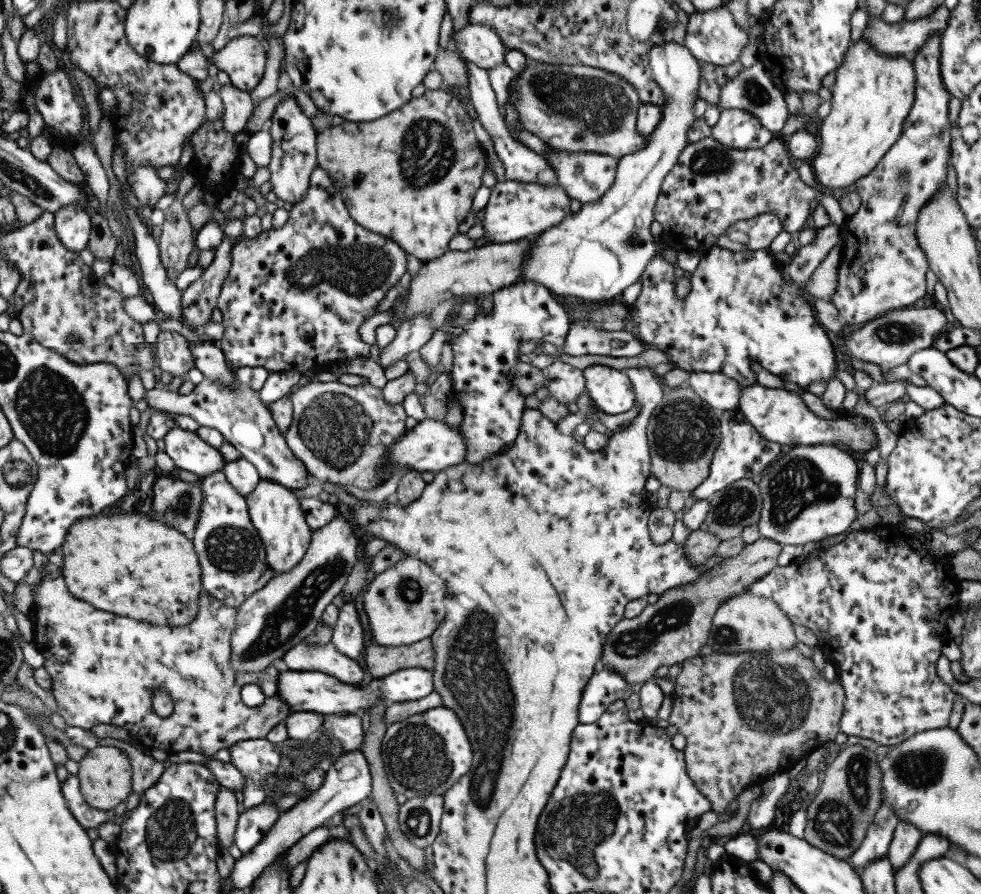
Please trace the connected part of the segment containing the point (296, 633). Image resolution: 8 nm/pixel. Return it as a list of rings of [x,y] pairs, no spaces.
[[[348,516],[334,517],[331,522],[321,530],[317,529],[312,534],[310,547],[306,550],[303,559],[290,572],[272,577],[264,588],[251,595],[238,609],[236,629],[231,634],[230,663],[236,671],[258,672],[270,666],[274,660],[282,658],[288,649],[300,641],[306,640],[318,626],[324,610],[338,596],[346,584],[346,580],[352,572],[352,567],[358,558],[358,540],[354,536],[354,530],[348,523]]]

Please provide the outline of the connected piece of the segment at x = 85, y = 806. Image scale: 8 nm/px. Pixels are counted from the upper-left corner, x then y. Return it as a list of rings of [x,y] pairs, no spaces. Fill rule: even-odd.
[[[69,774],[68,777],[61,782],[61,786],[68,809],[70,809],[76,821],[78,821],[84,829],[99,828],[103,822],[114,819],[114,810],[104,812],[97,808],[92,808],[92,806],[86,802],[82,791],[79,789],[78,775]]]

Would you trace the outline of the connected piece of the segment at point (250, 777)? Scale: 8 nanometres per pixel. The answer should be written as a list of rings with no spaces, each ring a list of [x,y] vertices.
[[[267,739],[240,741],[228,748],[230,762],[246,777],[242,788],[242,806],[245,810],[264,802],[264,781],[280,767],[281,756],[278,748]]]

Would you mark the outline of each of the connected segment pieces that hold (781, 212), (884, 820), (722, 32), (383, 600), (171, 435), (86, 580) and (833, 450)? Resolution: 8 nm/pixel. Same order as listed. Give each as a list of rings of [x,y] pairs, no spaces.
[[[712,136],[688,143],[676,160],[676,166],[664,177],[654,208],[654,218],[664,230],[670,231],[680,244],[704,252],[716,246],[716,241],[728,227],[740,220],[748,220],[764,213],[776,214],[782,220],[784,232],[795,235],[806,227],[811,217],[814,187],[805,184],[794,166],[784,139],[774,137],[764,148],[740,150],[714,140]]]
[[[882,804],[878,808],[874,822],[868,827],[864,840],[848,858],[854,864],[856,872],[861,875],[866,864],[872,864],[878,858],[887,856],[893,832],[898,823],[898,816],[888,804]]]
[[[726,6],[709,12],[694,12],[689,16],[686,27],[684,45],[692,57],[702,61],[708,68],[711,66],[731,66],[739,62],[742,50],[749,44],[749,35],[738,27],[736,20]]]
[[[404,556],[382,573],[371,575],[363,603],[374,642],[382,646],[403,647],[432,636],[446,616],[443,604],[446,595],[444,580],[428,564],[416,558]]]
[[[172,427],[164,436],[165,452],[174,461],[177,469],[190,471],[204,478],[223,470],[224,456],[195,432]]]
[[[94,514],[80,517],[68,528],[62,550],[62,576],[71,594],[104,612],[158,625],[186,625],[198,615],[202,568],[192,540],[149,515]]]
[[[822,443],[787,448],[760,480],[759,490],[763,501],[763,510],[757,523],[760,537],[784,547],[820,543],[825,538],[846,532],[858,518],[855,508],[855,493],[859,490],[858,474],[858,462],[836,445]]]

